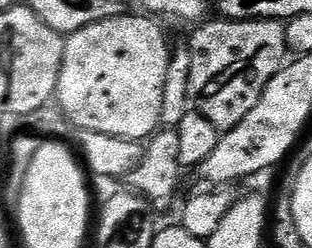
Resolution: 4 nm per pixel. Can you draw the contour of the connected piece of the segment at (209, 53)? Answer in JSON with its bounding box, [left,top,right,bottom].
[188,19,288,133]

